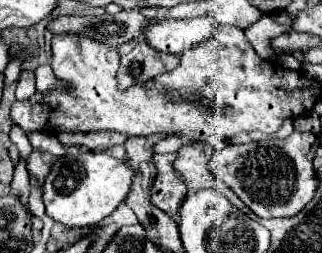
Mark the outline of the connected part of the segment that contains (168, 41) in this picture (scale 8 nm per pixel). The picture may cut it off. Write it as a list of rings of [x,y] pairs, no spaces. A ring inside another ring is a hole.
[[[195,17],[185,21],[173,21],[163,19],[155,21],[145,33],[143,39],[151,43],[157,51],[181,55],[185,49],[193,47],[195,43],[203,43],[203,39],[209,39],[215,33],[215,19],[213,17]]]

